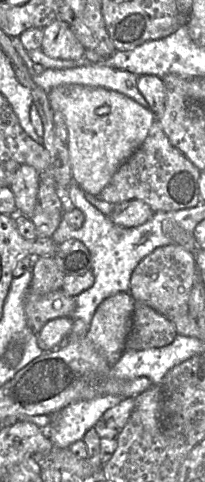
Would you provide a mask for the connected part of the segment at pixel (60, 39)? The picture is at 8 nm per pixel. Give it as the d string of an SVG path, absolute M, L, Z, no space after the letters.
M57 18L44 27L41 50L49 57L62 60L84 60L85 48L69 24Z

